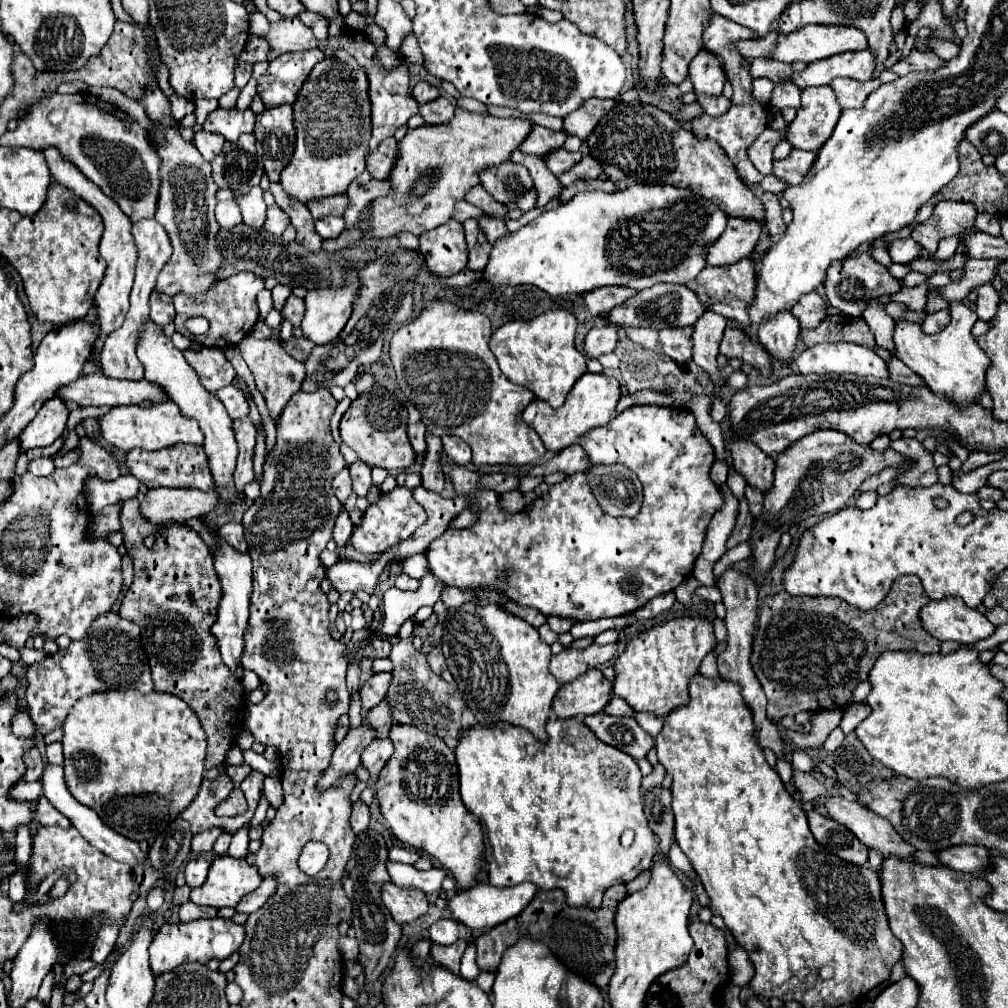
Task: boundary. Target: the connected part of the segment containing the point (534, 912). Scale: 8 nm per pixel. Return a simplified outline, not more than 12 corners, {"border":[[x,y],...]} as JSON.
{"border":[[625,884],[603,906],[569,908],[541,892],[517,918],[475,940],[477,966],[497,974],[529,936],[603,990],[615,972],[613,922]]}

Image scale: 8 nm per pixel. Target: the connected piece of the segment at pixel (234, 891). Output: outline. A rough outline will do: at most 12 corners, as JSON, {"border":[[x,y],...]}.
{"border":[[215,856],[191,902],[235,908],[261,884],[245,860]]}

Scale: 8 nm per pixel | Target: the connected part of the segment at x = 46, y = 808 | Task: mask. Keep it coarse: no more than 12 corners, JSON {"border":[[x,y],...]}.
{"border":[[39,796],[35,822],[71,828],[71,820]]}

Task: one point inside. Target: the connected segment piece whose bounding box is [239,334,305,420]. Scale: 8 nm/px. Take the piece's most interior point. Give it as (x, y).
(278, 376)

